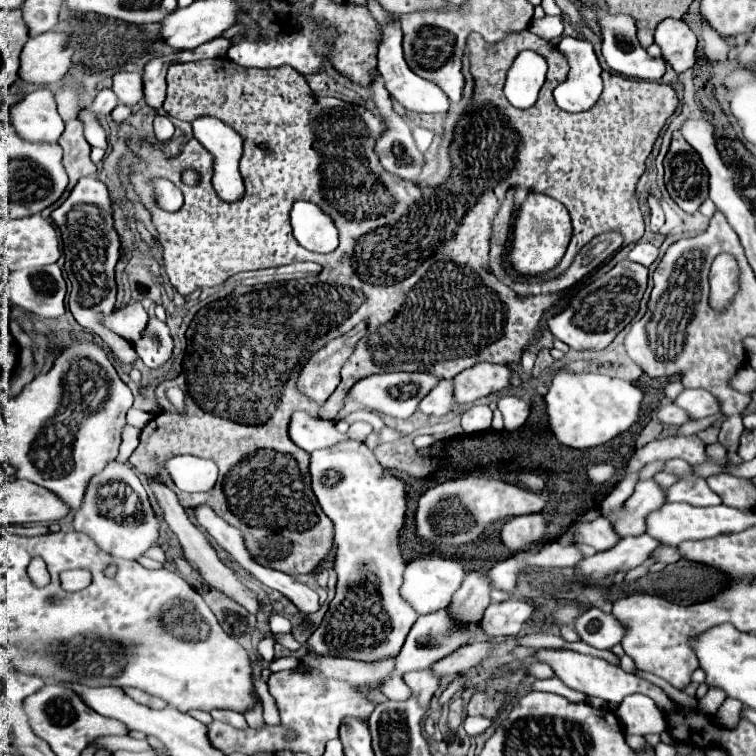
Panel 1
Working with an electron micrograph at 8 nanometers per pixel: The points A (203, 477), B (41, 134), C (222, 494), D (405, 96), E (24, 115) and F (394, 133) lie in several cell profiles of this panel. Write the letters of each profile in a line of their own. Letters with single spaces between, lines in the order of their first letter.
A
B E
C
D
F

